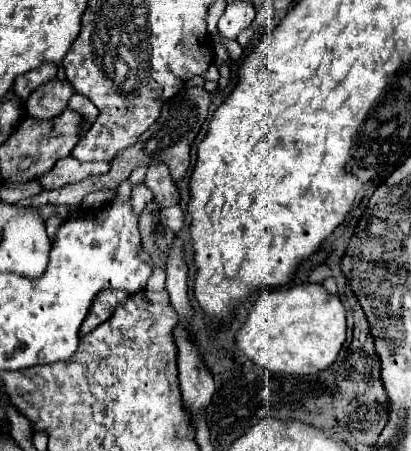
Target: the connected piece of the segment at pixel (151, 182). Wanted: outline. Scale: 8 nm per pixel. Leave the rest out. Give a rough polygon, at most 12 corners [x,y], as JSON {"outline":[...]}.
{"outline":[[150,164],[144,184],[160,208],[178,202],[164,164]]}

